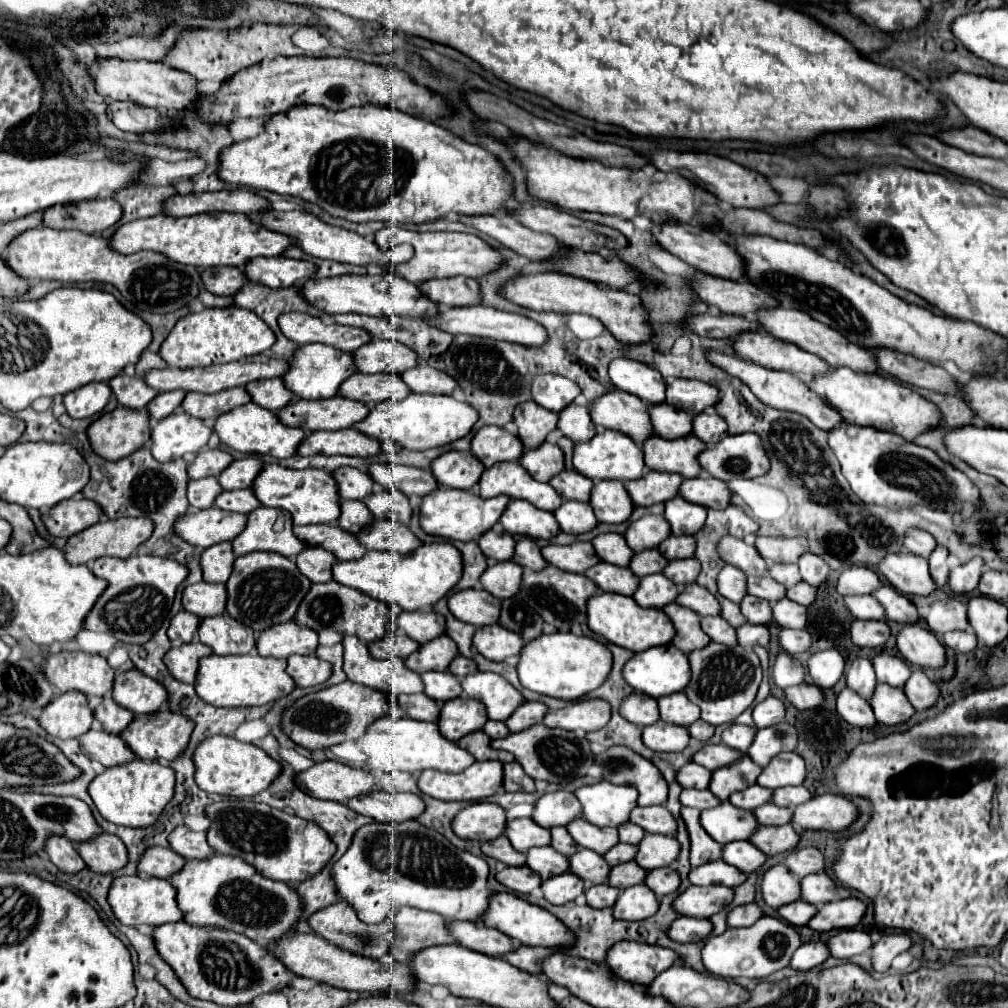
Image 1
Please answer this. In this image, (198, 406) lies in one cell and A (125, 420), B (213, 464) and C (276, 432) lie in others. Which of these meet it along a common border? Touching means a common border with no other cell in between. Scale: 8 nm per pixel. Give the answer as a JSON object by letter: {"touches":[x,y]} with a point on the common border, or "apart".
{"A":"apart","B":"apart","C":{"touches":[230,410]}}

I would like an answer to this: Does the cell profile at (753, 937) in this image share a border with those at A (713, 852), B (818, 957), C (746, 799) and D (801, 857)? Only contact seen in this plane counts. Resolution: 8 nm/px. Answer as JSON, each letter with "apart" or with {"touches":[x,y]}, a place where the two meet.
{"A":"apart","B":{"touches":[794,952]},"C":"apart","D":"apart"}

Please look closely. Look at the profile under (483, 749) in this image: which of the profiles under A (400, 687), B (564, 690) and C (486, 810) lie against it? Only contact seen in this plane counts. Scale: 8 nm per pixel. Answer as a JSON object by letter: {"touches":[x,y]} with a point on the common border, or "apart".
{"A":"apart","B":"apart","C":"apart"}

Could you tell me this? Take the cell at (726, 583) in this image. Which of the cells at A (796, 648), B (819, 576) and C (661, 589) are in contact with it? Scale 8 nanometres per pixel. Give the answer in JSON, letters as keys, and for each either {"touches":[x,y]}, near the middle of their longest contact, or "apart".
{"A":"apart","B":"apart","C":"apart"}

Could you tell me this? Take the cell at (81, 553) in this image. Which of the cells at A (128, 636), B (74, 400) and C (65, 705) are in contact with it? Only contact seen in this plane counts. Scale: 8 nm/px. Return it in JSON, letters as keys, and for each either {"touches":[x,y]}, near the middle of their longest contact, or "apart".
{"A":{"touches":[115,557]},"B":"apart","C":"apart"}

